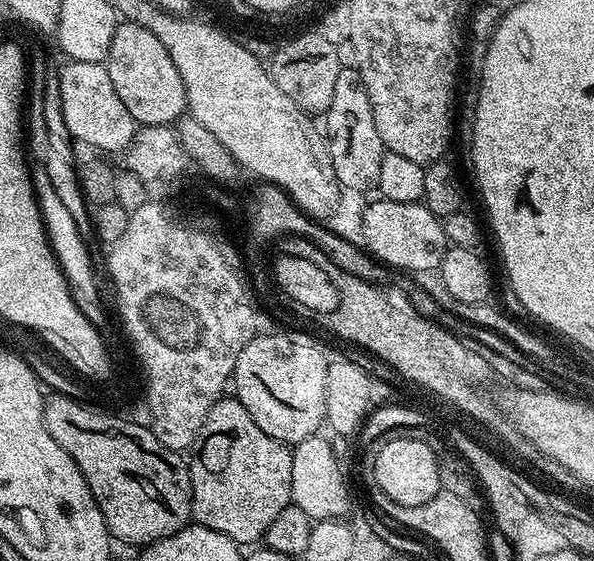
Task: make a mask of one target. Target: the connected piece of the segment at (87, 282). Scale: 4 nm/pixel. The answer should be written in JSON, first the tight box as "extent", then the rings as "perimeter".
{"extent":[30,163,106,331],"perimeter":[[[39,163],[31,164],[30,178],[34,184],[34,194],[38,200],[40,215],[50,240],[50,246],[60,263],[62,274],[66,277],[72,299],[76,303],[76,307],[80,307],[80,312],[84,314],[84,319],[88,319],[88,323],[95,325],[99,331],[105,330],[106,309],[102,306],[102,293],[98,290],[98,277],[94,274],[94,261],[90,258],[88,247],[90,245],[86,239],[81,237],[75,220],[72,219],[71,214],[64,207],[59,195],[55,192],[55,188],[52,187],[51,180],[48,179],[44,167]]]}

